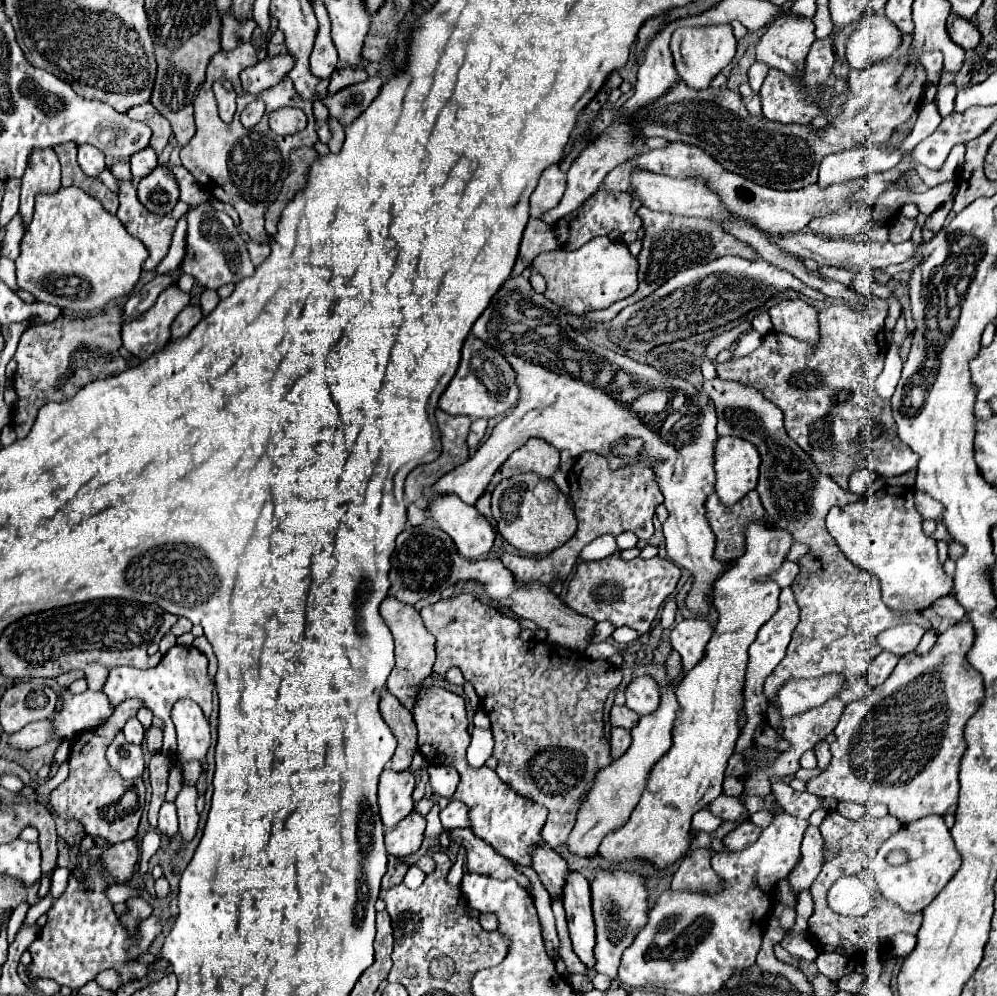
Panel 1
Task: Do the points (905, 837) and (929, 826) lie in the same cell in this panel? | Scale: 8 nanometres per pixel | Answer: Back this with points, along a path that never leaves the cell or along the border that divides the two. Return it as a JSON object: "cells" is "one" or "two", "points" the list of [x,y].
{"cells":"one","points":[[916,827]]}

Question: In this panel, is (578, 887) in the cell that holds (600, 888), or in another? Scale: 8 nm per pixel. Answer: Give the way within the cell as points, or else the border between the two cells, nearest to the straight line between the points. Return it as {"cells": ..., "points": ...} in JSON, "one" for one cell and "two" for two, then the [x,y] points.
{"cells":"two","points":[[590,884],[593,917],[596,929],[596,945],[594,948],[596,965],[594,968]]}

